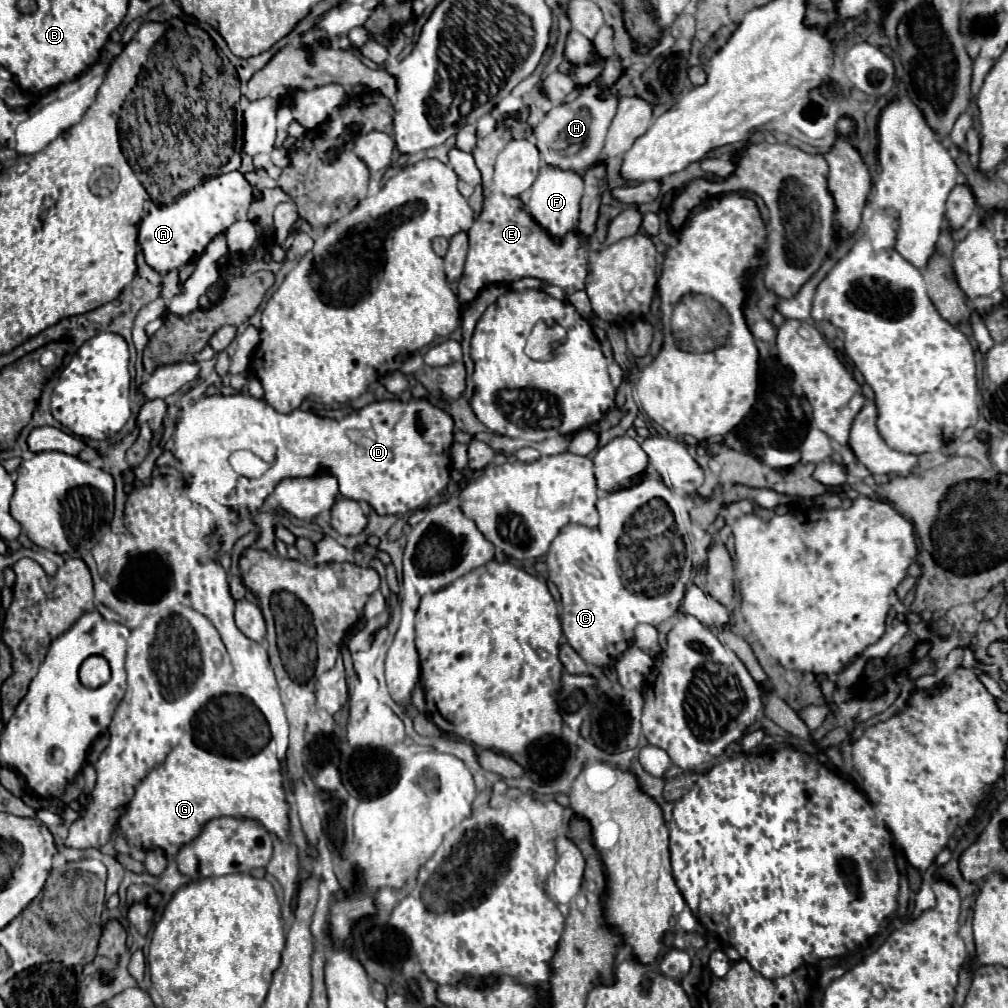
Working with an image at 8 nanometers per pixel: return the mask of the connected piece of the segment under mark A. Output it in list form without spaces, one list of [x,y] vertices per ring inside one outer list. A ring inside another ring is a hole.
[[[232,171],[212,177],[184,193],[174,203],[150,211],[138,225],[138,247],[146,265],[162,275],[196,261],[210,239],[214,239],[218,233],[224,233],[234,221],[246,219],[252,201],[254,195],[250,183],[240,171]]]

